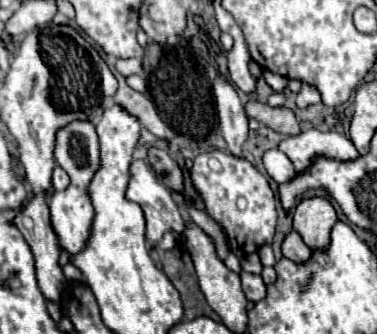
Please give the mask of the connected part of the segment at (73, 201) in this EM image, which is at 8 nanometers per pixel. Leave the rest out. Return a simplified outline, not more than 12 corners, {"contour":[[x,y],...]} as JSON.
{"contour":[[92,121],[58,129],[54,159],[70,185],[50,199],[60,249],[86,249],[90,181],[100,165]]}

